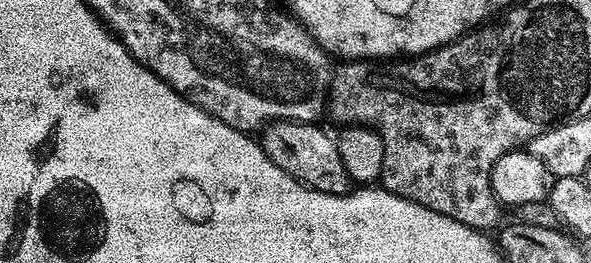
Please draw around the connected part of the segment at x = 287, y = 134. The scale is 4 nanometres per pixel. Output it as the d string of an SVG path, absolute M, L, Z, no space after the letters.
M278 120L263 129L262 143L264 153L270 158L280 172L288 175L289 180L297 180L308 188L318 190L322 194L347 196L350 181L346 174L346 166L342 166L342 158L338 155L335 139L327 136L315 123L299 124L297 120Z

